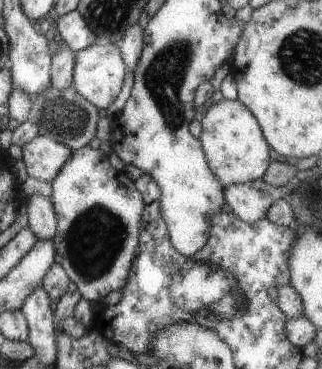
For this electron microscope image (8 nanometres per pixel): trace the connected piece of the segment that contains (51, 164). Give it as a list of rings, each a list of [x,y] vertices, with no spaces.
[[[40,134],[22,144],[21,148],[21,161],[28,177],[40,182],[51,182],[60,166],[70,158],[70,149]]]

